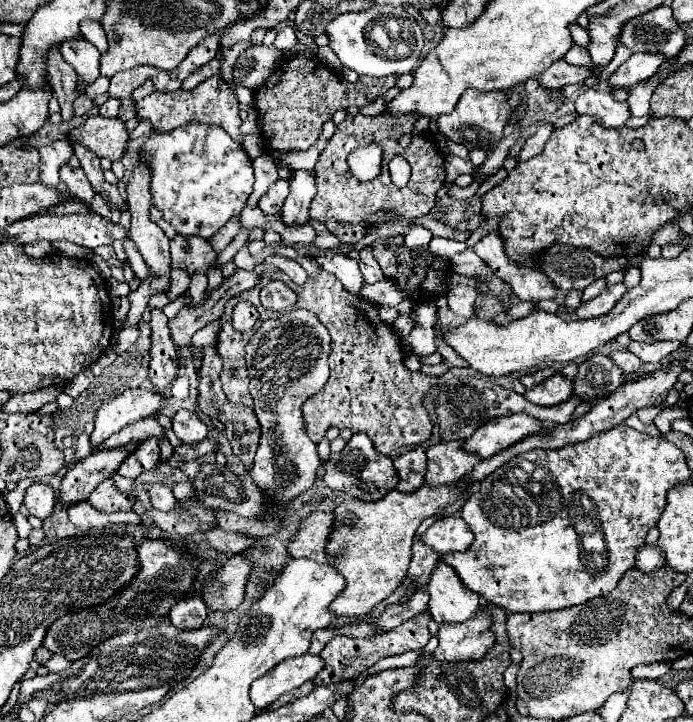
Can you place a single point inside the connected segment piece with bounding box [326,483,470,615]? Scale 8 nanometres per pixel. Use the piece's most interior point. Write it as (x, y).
(371, 544)

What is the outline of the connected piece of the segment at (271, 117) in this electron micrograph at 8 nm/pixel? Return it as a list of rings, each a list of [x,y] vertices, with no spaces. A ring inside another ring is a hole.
[[[294,57],[284,59],[280,71],[272,73],[262,89],[256,91],[256,109],[262,117],[262,135],[270,151],[294,151],[308,149],[316,143],[322,125],[332,119],[338,109],[352,105],[364,107],[382,97],[390,87],[396,85],[396,75],[390,77],[360,77],[356,83],[338,79],[334,71],[318,57]]]

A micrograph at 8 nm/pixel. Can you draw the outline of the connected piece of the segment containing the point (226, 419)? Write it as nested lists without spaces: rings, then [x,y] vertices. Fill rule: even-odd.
[[[206,347],[204,349],[204,355],[202,355],[202,365],[200,365],[200,381],[198,381],[198,397],[196,397],[196,403],[198,403],[198,409],[200,413],[208,415],[210,419],[218,419],[220,423],[224,423],[226,427],[226,437],[228,437],[228,443],[234,451],[234,455],[240,457],[240,461],[244,465],[252,465],[254,461],[254,453],[258,449],[258,439],[260,439],[260,425],[258,425],[258,419],[254,415],[254,411],[246,405],[234,405],[230,403],[226,397],[224,397],[224,391],[222,391],[222,385],[220,382],[220,375],[222,372],[222,360],[217,353],[215,347]]]

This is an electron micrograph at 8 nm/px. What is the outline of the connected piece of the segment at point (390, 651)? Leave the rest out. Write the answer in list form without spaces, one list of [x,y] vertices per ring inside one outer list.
[[[428,613],[418,615],[416,619],[410,619],[402,625],[398,625],[396,629],[376,635],[370,638],[352,638],[344,635],[335,636],[320,653],[320,657],[326,661],[326,667],[316,675],[314,685],[330,685],[336,681],[346,681],[346,679],[354,679],[356,675],[364,673],[366,669],[370,669],[374,663],[378,663],[384,657],[392,657],[392,655],[400,655],[412,649],[420,649],[428,643],[430,633],[428,633]]]

